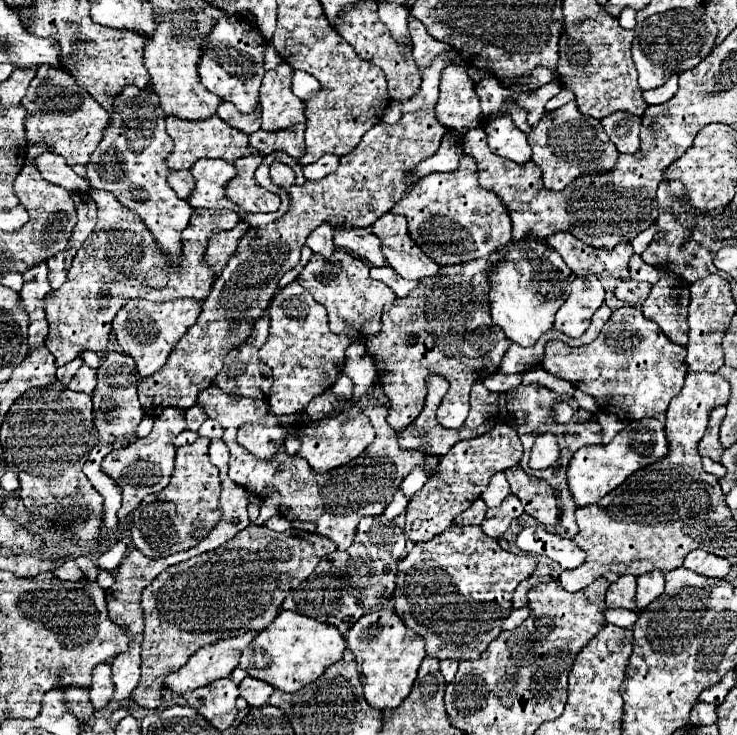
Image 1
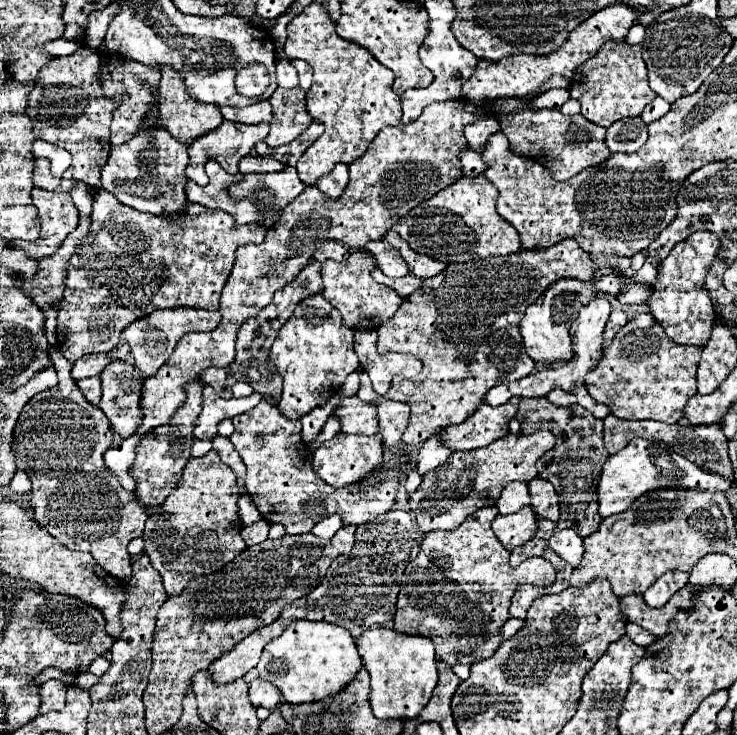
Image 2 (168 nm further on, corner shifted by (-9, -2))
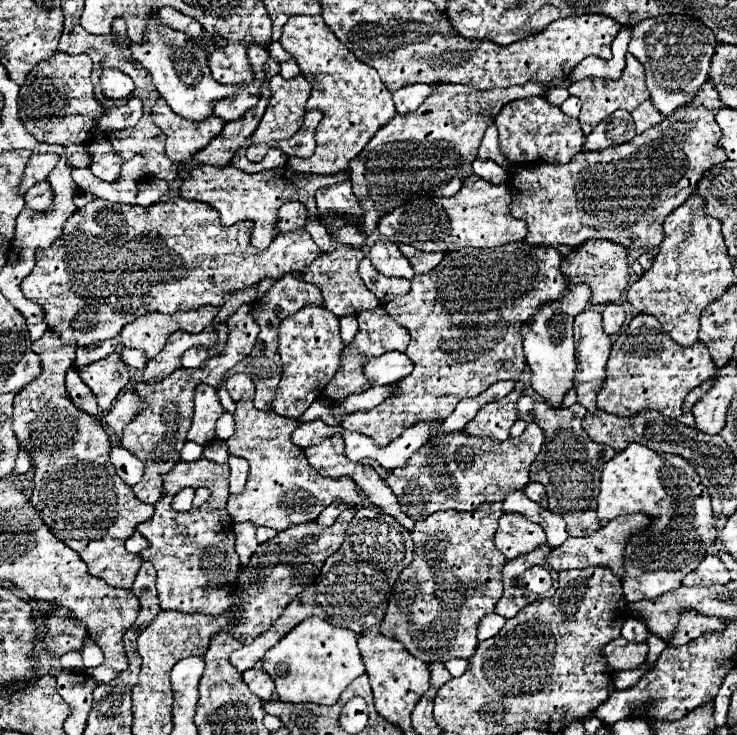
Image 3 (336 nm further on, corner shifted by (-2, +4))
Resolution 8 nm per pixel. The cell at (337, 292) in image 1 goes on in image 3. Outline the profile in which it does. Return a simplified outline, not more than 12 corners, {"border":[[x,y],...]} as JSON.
{"border":[[360,249],[322,253],[300,277],[336,317],[378,307],[358,275]]}

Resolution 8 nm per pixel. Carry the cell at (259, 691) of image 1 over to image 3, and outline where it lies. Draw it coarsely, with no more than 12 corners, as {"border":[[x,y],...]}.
{"border":[[248,669],[244,683],[262,701],[272,699],[274,681],[266,671]]}

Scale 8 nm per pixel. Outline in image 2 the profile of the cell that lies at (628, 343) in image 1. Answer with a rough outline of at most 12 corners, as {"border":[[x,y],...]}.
{"border":[[637,313],[585,387],[619,419],[677,423],[701,347]]}

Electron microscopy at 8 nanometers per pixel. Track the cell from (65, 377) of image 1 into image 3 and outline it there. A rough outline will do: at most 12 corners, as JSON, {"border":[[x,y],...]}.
{"border":[[118,339],[78,347],[76,367],[100,361],[118,347]]}

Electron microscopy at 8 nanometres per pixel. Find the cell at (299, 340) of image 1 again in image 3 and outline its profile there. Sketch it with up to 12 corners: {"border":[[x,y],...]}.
{"border":[[304,307],[280,325],[274,413],[298,419],[334,377],[338,317]]}

